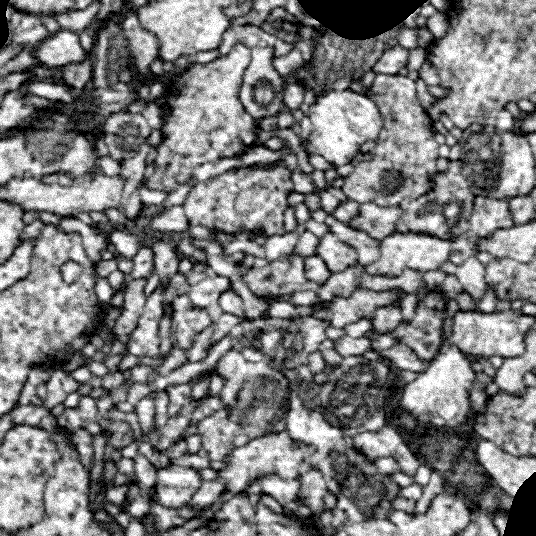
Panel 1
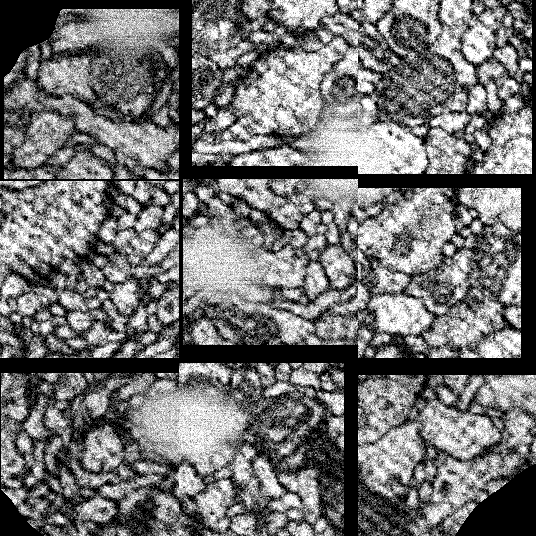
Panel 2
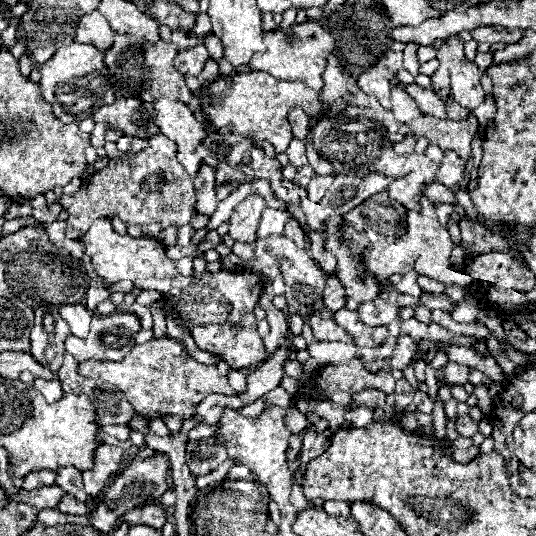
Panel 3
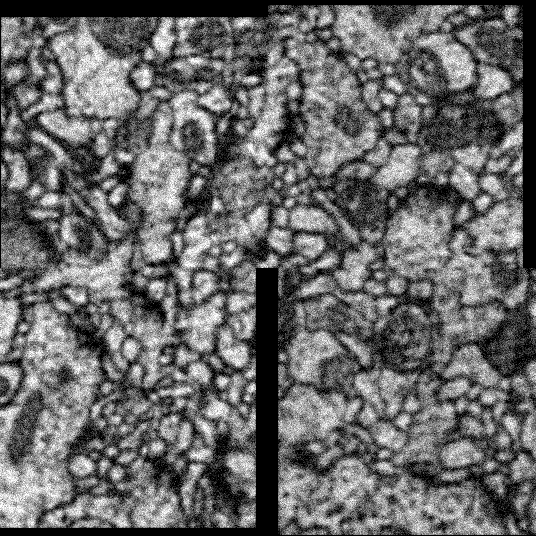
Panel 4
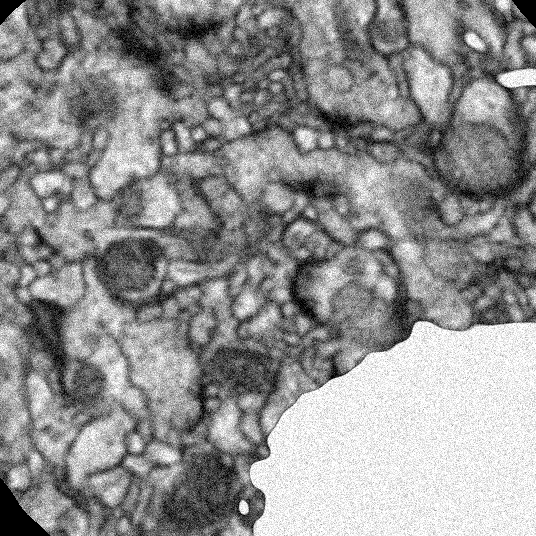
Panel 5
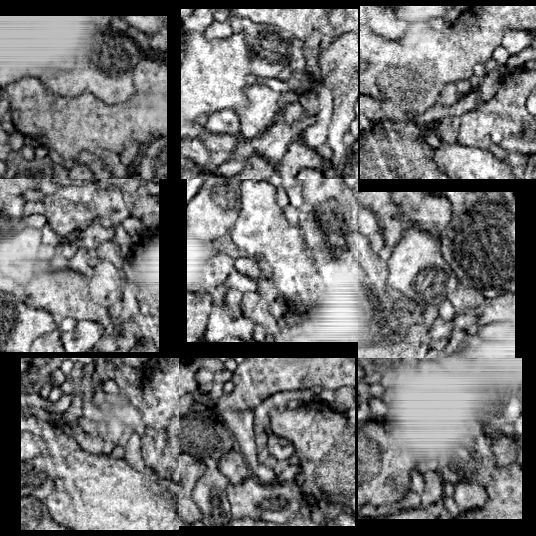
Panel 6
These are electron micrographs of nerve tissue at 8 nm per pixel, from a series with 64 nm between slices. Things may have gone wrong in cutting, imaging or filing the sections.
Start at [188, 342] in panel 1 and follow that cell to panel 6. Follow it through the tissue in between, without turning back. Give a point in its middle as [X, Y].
[214, 271]

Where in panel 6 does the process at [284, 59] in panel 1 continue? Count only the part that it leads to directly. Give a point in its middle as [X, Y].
[232, 466]

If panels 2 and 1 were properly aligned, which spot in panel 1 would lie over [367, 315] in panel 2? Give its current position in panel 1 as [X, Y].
[388, 261]

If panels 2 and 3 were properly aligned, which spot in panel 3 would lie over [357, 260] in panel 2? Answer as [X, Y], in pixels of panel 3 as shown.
[227, 205]

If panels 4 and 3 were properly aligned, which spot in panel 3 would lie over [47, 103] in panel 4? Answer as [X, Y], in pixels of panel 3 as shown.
[73, 482]

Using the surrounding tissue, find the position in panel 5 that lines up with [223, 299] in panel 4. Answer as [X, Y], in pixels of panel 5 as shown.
[246, 199]

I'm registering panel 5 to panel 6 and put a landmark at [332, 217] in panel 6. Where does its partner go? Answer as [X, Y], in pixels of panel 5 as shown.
[76, 108]

